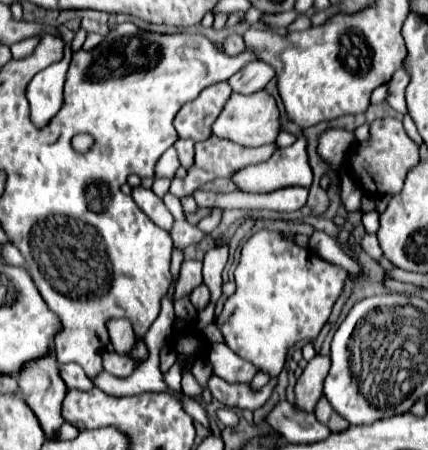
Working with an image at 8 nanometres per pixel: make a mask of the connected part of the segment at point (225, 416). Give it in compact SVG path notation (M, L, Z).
M221 408L217 411L217 418L224 425L234 427L239 422L239 417L234 410L230 408Z

